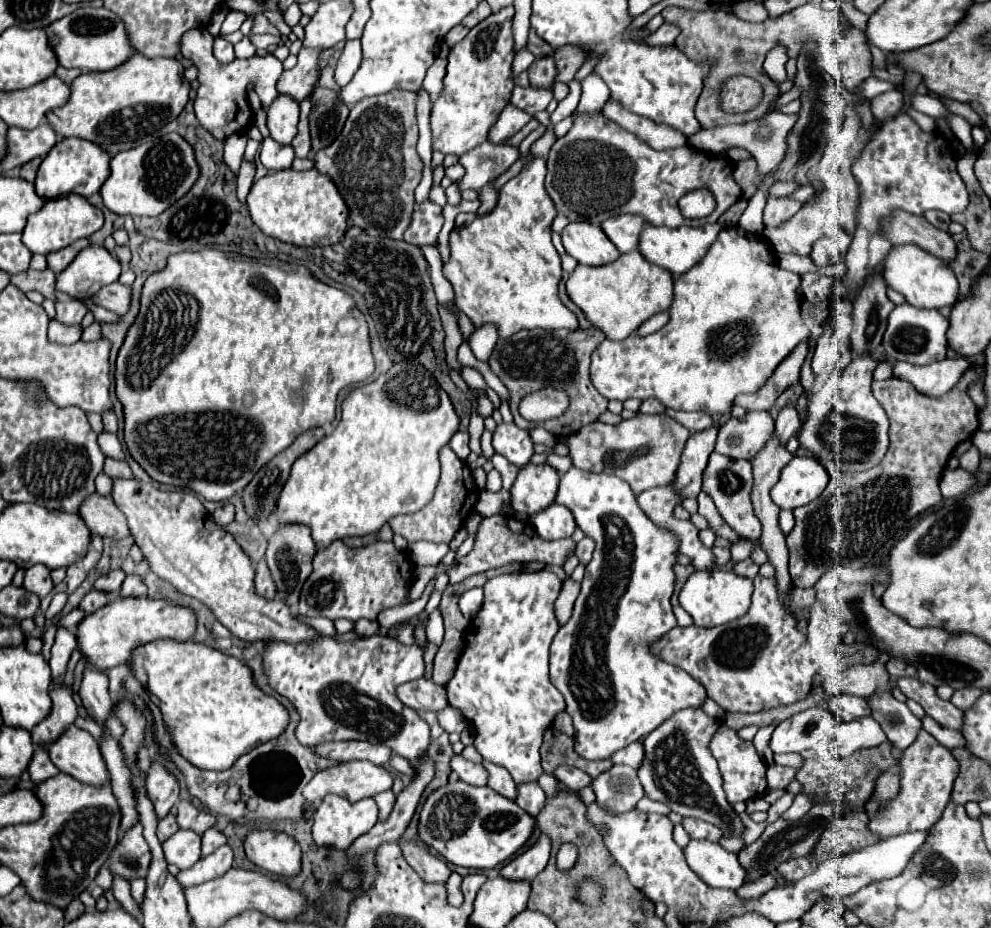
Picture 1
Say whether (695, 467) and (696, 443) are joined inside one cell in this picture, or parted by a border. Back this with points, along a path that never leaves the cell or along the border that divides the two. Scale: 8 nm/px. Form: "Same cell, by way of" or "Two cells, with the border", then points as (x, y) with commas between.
Same cell, by way of (696, 455)

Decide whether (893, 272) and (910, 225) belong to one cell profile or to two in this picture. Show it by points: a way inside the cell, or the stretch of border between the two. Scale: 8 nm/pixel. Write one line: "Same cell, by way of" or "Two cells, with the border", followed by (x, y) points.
Two cells, with the border (893, 245), (912, 243), (920, 246), (926, 252), (932, 253), (936, 258), (949, 263)

